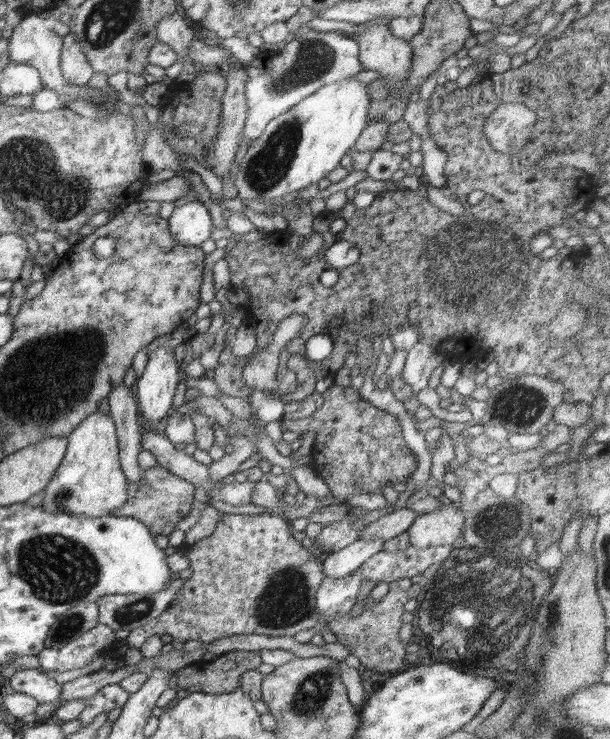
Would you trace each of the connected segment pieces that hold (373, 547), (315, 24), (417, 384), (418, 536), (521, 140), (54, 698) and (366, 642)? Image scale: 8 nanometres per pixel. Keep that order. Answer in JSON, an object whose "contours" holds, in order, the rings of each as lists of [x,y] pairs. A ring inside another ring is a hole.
{"contours":[[[[382,537],[354,540],[350,545],[324,559],[324,562],[322,562],[324,570],[322,571],[324,571],[325,577],[338,580],[356,572],[356,569],[360,569],[360,565],[364,564],[364,561],[382,551],[384,543]]],[[[313,18],[305,26],[317,31],[336,31],[347,35],[354,34],[358,40],[360,59],[364,70],[377,70],[380,73],[378,79],[386,80],[386,89],[390,89],[395,96],[399,96],[402,87],[404,87],[404,79],[408,77],[408,69],[412,65],[412,48],[409,41],[400,39],[392,35],[390,25],[376,24],[370,27],[363,25],[355,25],[352,22],[344,22],[344,20],[322,20],[322,18]]],[[[419,340],[410,351],[407,352],[405,365],[402,371],[402,379],[406,385],[412,387],[412,391],[418,394],[427,388],[428,380],[434,368],[443,364],[447,357],[424,340]]],[[[444,501],[438,509],[417,515],[407,530],[410,544],[418,548],[454,546],[461,541],[464,523],[463,504]]],[[[502,104],[488,116],[483,132],[495,150],[512,154],[524,147],[534,124],[536,116],[524,104]]],[[[20,670],[15,672],[4,684],[4,689],[9,691],[23,692],[35,698],[39,704],[54,704],[60,700],[62,685],[58,683],[51,674],[35,670]]],[[[401,579],[390,583],[390,590],[384,598],[380,599],[380,602],[370,609],[366,609],[364,605],[363,612],[356,618],[352,618],[350,614],[342,616],[336,621],[331,621],[326,624],[332,633],[338,637],[338,644],[346,646],[350,651],[350,655],[354,655],[360,659],[362,666],[366,667],[368,671],[375,672],[388,672],[388,671],[401,671],[407,667],[410,663],[408,662],[411,650],[409,650],[405,644],[400,640],[400,629],[402,624],[409,624],[414,622],[413,612],[417,609],[417,599],[409,599],[408,589],[412,586],[412,580]]]]}

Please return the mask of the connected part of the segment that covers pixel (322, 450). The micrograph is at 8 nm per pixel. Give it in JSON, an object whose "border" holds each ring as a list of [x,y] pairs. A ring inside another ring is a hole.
{"border":[[[330,386],[323,394],[324,404],[308,418],[280,419],[282,432],[314,434],[311,460],[320,468],[333,496],[342,502],[355,494],[378,494],[396,482],[409,483],[418,463],[402,437],[398,417],[386,418],[386,411],[370,410],[370,403],[354,388]]]}

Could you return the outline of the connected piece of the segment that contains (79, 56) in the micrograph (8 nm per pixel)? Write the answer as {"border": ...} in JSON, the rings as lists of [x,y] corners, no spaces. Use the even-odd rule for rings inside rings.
{"border":[[[72,32],[63,37],[60,64],[64,78],[76,86],[85,86],[95,73]]]}

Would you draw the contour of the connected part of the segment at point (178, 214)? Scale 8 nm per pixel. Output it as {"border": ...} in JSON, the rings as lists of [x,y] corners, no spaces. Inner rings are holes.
{"border":[[[189,201],[182,206],[174,207],[167,221],[169,234],[175,242],[183,246],[200,247],[206,239],[211,238],[214,224],[210,209],[200,201]]]}

